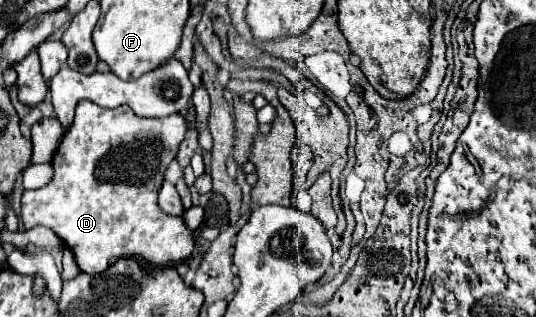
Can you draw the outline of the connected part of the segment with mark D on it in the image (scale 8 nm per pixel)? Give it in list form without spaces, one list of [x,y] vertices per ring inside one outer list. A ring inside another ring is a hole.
[[[81,100],[77,104],[77,110],[75,110],[75,120],[69,126],[69,130],[65,130],[65,134],[63,134],[63,138],[61,138],[61,142],[57,146],[57,152],[55,152],[55,156],[51,160],[51,166],[53,166],[51,182],[45,184],[43,188],[25,190],[23,192],[23,198],[21,198],[21,220],[25,224],[25,228],[35,228],[35,226],[51,228],[71,248],[71,252],[77,258],[77,264],[79,264],[81,272],[85,272],[85,274],[101,274],[115,258],[139,258],[139,260],[147,262],[149,266],[169,266],[169,264],[179,264],[179,262],[187,260],[191,256],[191,252],[193,252],[193,246],[195,246],[193,230],[185,224],[183,216],[165,214],[157,206],[157,194],[159,194],[159,188],[161,188],[161,182],[163,182],[163,174],[165,174],[167,166],[171,164],[171,160],[175,158],[185,132],[187,132],[187,124],[185,124],[181,114],[171,114],[171,116],[165,116],[165,118],[139,118],[139,116],[133,114],[131,108],[107,110],[107,108],[99,108],[97,104],[93,104],[89,100]]]

